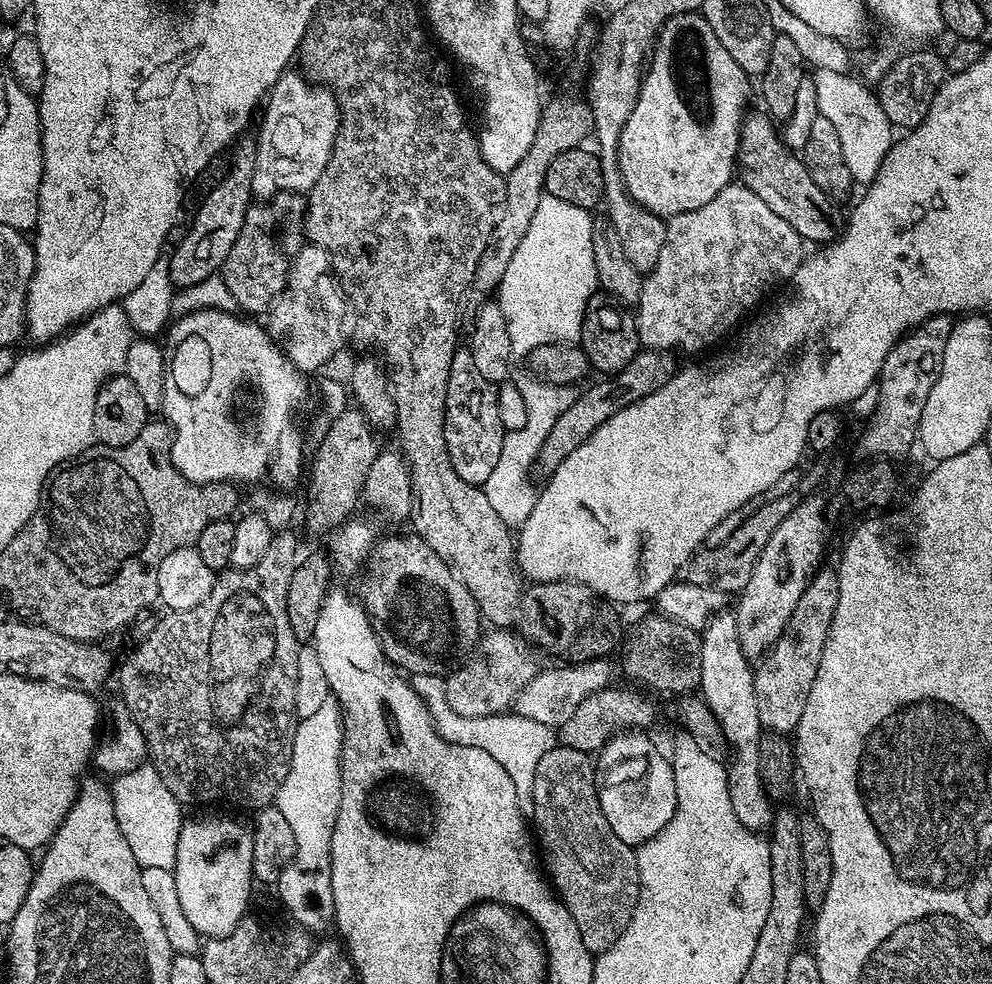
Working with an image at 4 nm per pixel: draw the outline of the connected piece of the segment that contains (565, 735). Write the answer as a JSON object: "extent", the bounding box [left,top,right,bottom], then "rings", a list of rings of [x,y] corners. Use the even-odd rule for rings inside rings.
{"extent":[556,686,654,754],"rings":[[[609,686],[602,691],[595,692],[574,712],[570,718],[557,729],[556,738],[561,747],[582,750],[592,754],[601,750],[606,741],[616,733],[625,730],[653,731],[654,726],[654,702],[640,694],[634,694],[617,686]]]}

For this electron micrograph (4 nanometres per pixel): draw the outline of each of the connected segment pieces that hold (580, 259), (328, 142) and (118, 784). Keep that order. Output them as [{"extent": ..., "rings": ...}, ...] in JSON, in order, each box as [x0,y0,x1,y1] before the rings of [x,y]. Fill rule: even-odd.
[{"extent":[496,194,598,352],"rings":[[[545,194],[538,202],[530,230],[526,230],[526,238],[522,238],[518,250],[514,250],[514,258],[510,258],[510,266],[506,266],[506,274],[496,291],[513,352],[518,348],[532,352],[550,342],[575,343],[579,339],[589,298],[598,290],[592,241],[593,219],[589,209],[571,205],[562,198]],[[516,332],[552,332],[552,336],[516,336]]]},{"extent":[252,70,340,198],"rings":[[[286,70],[276,79],[276,84],[266,97],[264,133],[258,136],[256,146],[256,169],[252,179],[252,194],[256,198],[275,196],[281,190],[307,194],[326,170],[332,147],[340,130],[340,106],[336,95],[322,84],[314,84],[299,71]]]},{"extent":[111,764,184,868],"rings":[[[143,764],[122,776],[115,777],[111,783],[112,801],[119,829],[130,845],[135,860],[142,868],[175,867],[177,858],[178,834],[184,821],[183,807],[170,794],[161,776],[150,764]]]}]

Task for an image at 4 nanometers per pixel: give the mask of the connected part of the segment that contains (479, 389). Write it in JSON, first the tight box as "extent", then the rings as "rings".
{"extent":[444,346,506,486],"rings":[[[464,346],[457,347],[452,356],[444,399],[444,437],[450,462],[454,462],[454,470],[458,470],[463,480],[477,486],[487,485],[491,481],[494,466],[498,466],[498,458],[502,458],[506,427],[504,416],[500,413],[500,396],[496,390],[495,383],[482,378],[471,351]]]}

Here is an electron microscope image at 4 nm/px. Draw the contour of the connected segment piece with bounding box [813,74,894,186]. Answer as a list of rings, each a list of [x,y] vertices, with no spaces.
[[[813,77],[816,88],[818,114],[829,119],[838,133],[839,145],[846,166],[849,167],[853,183],[867,186],[877,176],[885,154],[894,143],[894,130],[886,118],[885,111],[873,91],[869,92],[826,92],[827,77]]]

